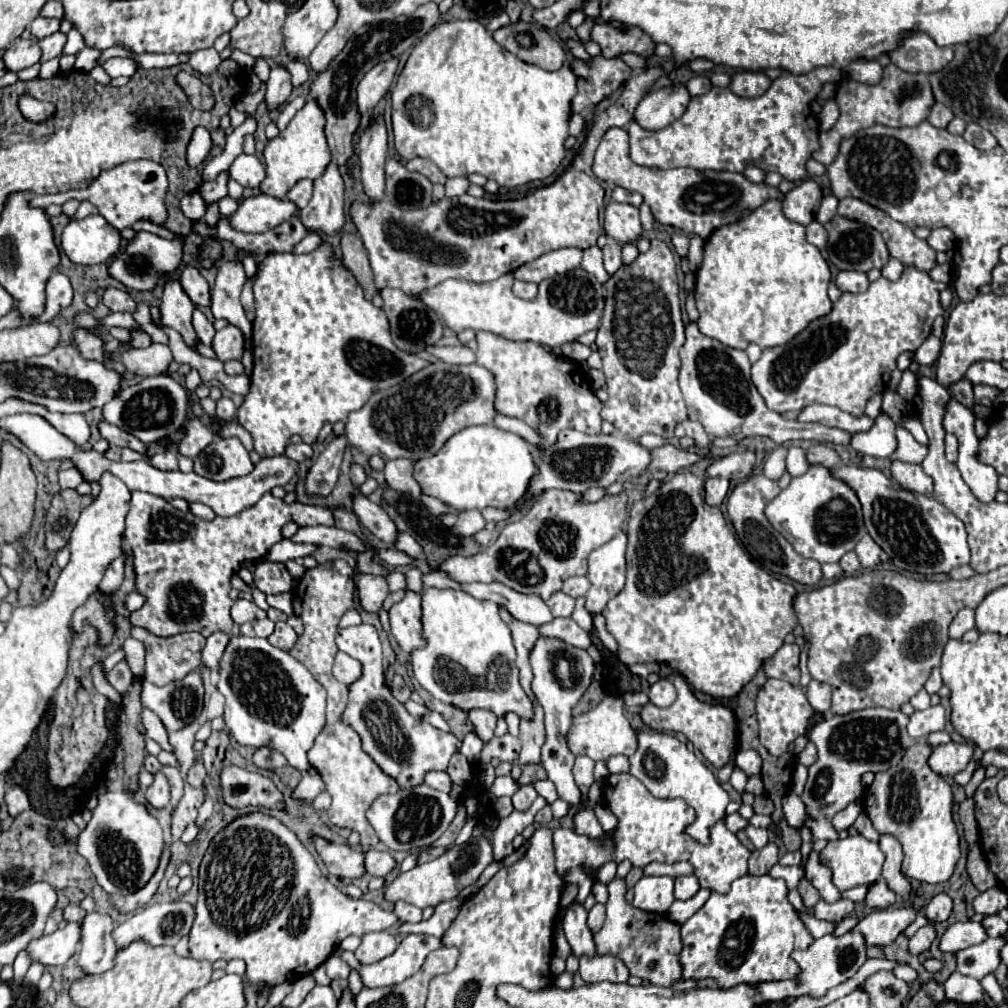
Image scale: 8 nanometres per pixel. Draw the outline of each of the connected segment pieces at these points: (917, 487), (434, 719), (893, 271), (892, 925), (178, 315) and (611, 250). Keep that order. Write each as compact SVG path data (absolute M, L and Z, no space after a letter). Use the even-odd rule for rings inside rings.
M895 460L891 464L891 474L903 488L907 488L911 492L919 492L925 496L933 494L933 480L923 472L923 468L919 464Z
M429 712L429 714L425 714L425 716L421 716L421 720L423 722L427 722L427 724L431 724L431 726L435 726L435 728L439 728L439 730L449 730L449 726L447 726L447 722L443 720L443 716L441 714L437 714L437 712Z
M891 258L889 264L881 272L883 272L883 278L887 278L887 280L899 280L901 272L903 272L903 264L899 260Z
M895 906L877 910L865 916L855 930L865 936L865 942L871 946L889 946L897 940L899 934L917 918L917 910L913 906Z
M177 280L167 282L165 290L163 290L163 304L161 304L161 320L163 324L171 326L173 330L177 330L185 344L189 348L195 350L199 338L195 334L195 328L191 324L191 316L193 316L193 302L189 300L189 296L183 292L181 284Z
M609 242L603 248L603 264L609 276L613 276L621 268L621 246L615 242Z

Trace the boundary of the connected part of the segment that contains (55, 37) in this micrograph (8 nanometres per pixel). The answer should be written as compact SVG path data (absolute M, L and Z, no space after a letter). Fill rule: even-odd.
M55 32L55 34L47 36L47 38L41 38L41 40L39 40L39 46L41 46L41 50L43 50L41 60L45 62L45 60L51 60L51 58L61 56L65 42L67 42L67 36L65 36L63 32Z

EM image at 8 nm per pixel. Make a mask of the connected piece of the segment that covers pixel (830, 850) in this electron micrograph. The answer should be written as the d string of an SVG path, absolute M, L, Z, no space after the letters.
M855 834L845 840L827 842L827 846L819 852L819 860L833 870L833 884L843 892L877 882L881 878L885 856L877 842Z

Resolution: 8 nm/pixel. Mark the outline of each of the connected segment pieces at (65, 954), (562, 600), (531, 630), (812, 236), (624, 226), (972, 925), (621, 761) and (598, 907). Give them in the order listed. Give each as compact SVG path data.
M69 922L65 928L59 928L49 936L33 940L27 946L27 954L33 962L41 962L43 966L59 966L75 954L77 944L79 926L75 922Z
M555 592L549 600L547 606L551 608L554 617L568 617L573 614L575 608L575 598L567 596L565 592Z
M501 608L501 618L509 626L511 636L513 636L513 644L515 644L515 650L517 650L517 660L515 662L517 662L517 668L521 672L521 686L533 698L533 692L531 692L531 666L527 664L527 656L531 652L531 644L535 644L535 640L539 638L539 630L533 624L525 624L525 622L515 620L505 608Z
M813 220L809 226L807 226L807 240L817 246L819 250L823 250L827 246L827 230L823 228L823 224L819 224L817 220Z
M609 202L605 208L605 234L617 240L619 244L637 242L641 236L641 220L639 208L631 204L617 204Z
M967 920L967 922L957 922L949 926L941 938L939 948L943 952L959 952L973 944L981 944L983 940L987 940L987 932L983 924L975 920Z
M611 756L607 762L607 768L611 774L621 774L621 772L629 772L629 762L625 756Z
M595 904L591 910L589 910L589 928L591 932L599 932L599 928L603 926L605 922L605 906L603 904Z

